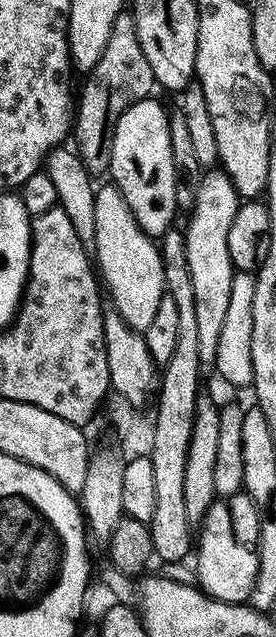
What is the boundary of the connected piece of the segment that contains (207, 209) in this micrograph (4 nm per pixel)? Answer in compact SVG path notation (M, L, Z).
M208 171L199 178L196 189L196 202L192 205L192 218L184 233L184 261L194 291L194 323L198 327L198 355L201 366L215 366L218 352L222 349L219 341L222 322L225 320L226 307L234 296L232 289L232 257L234 251L228 242L232 223L238 216L236 201L238 194L227 173Z

